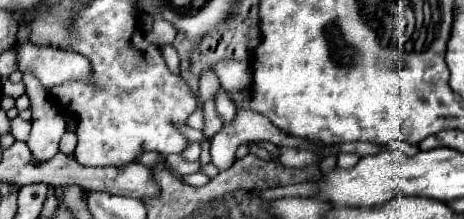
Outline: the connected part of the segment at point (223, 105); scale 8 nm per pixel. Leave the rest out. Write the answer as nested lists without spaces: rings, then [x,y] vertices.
[[[223,90],[217,94],[217,114],[221,116],[221,120],[223,120],[225,126],[231,124],[235,120],[235,114],[237,114],[233,102],[229,102],[229,96]]]

